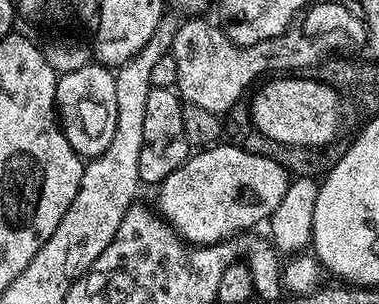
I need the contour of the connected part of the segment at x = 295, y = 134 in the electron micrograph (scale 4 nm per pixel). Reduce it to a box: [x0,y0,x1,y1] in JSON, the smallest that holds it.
[251,77,343,149]

